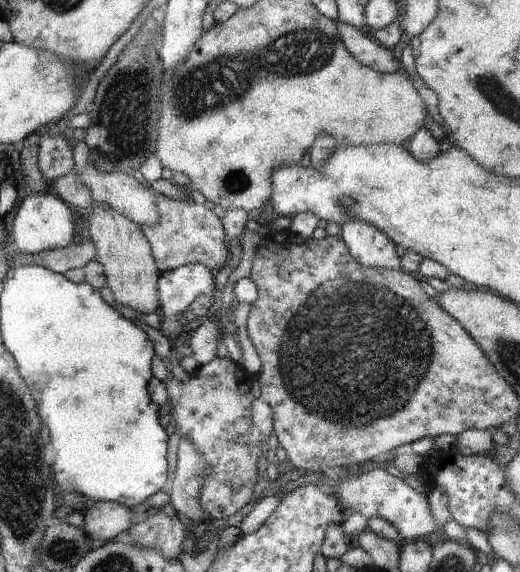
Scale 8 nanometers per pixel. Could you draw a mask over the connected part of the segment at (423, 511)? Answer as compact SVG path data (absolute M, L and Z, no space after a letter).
M376 468L366 473L363 472L361 475L360 473L349 475L349 478L342 479L341 484L335 487L335 491L334 495L346 514L359 512L368 519L373 516L382 517L394 525L401 537L409 542L417 540L419 537L429 537L441 530L444 532L444 537L470 545L464 527L455 520L452 519L443 525L437 523L430 510L427 493L417 492L403 478L390 475L385 470Z

